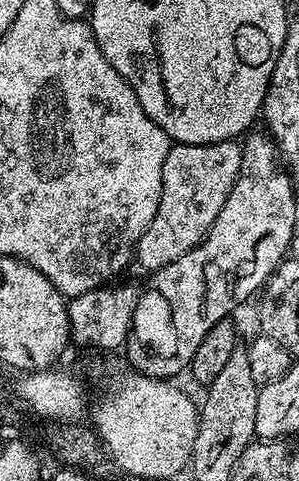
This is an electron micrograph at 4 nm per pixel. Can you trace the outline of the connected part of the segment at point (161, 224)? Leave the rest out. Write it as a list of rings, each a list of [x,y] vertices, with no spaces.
[[[235,140],[196,146],[172,145],[169,156],[165,156],[165,168],[161,168],[161,204],[157,216],[153,216],[153,224],[145,228],[145,236],[141,236],[135,249],[137,262],[147,272],[173,264],[173,260],[185,256],[185,252],[206,238],[213,220],[217,220],[217,212],[225,208],[229,192],[233,192],[242,155],[240,143]]]

